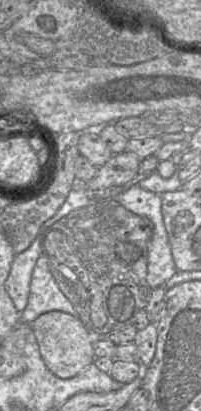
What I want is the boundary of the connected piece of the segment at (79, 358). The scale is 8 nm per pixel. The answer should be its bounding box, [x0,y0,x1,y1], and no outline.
[29,311,96,378]

